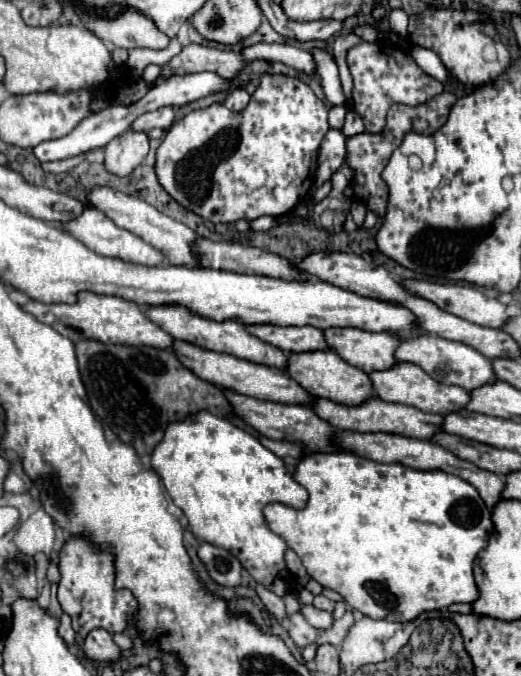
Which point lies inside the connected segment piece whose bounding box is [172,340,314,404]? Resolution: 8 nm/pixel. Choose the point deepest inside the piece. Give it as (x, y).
(245, 377)

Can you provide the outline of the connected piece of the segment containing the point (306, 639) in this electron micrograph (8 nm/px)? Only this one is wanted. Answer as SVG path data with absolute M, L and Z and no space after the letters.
M296 612L296 614L292 614L292 616L288 618L288 626L286 626L286 628L288 628L288 634L292 636L294 644L300 646L300 648L316 642L318 630L316 630L314 626L310 626L300 612Z

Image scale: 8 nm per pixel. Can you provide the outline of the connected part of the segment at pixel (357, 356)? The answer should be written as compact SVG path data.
M328 328L324 330L324 338L328 342L328 348L334 350L344 362L350 366L356 366L364 372L374 372L374 370L386 370L394 366L398 360L394 358L394 350L400 344L398 338L394 338L388 332L364 332L358 328Z

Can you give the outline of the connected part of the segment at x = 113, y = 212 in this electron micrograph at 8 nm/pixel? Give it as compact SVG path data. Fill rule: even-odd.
M96 186L88 192L88 202L92 206L96 206L98 210L104 210L104 214L108 214L108 218L112 218L112 222L116 222L116 226L124 226L124 230L132 230L132 234L136 234L138 238L144 238L144 242L148 242L150 246L160 250L172 264L198 266L198 260L190 252L190 244L196 240L196 232L190 230L188 226L164 216L162 212L158 212L154 206L146 204L144 200L140 200L136 196L128 196L118 190L112 190L108 186Z

